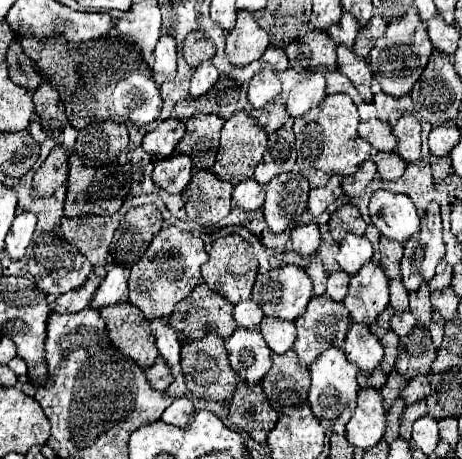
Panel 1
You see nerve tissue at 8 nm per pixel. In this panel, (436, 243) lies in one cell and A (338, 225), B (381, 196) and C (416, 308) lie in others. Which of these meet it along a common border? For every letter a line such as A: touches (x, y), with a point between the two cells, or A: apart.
A: apart
B: touches (411, 236)
C: touches (418, 288)

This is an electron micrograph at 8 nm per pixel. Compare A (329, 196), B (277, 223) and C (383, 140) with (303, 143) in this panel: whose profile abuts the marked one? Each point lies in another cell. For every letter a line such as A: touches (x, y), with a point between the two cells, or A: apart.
A: touches (327, 181)
B: touches (305, 178)
C: touches (362, 137)

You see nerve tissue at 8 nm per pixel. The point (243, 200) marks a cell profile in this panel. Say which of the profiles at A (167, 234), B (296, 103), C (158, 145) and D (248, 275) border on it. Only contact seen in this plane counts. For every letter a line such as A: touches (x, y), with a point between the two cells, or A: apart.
A: apart
B: apart
C: apart
D: apart

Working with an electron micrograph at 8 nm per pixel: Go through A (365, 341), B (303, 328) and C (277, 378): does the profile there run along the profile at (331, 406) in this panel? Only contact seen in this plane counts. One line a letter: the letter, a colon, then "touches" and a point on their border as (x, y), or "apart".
A: touches (348, 360)
B: touches (323, 351)
C: touches (309, 385)

